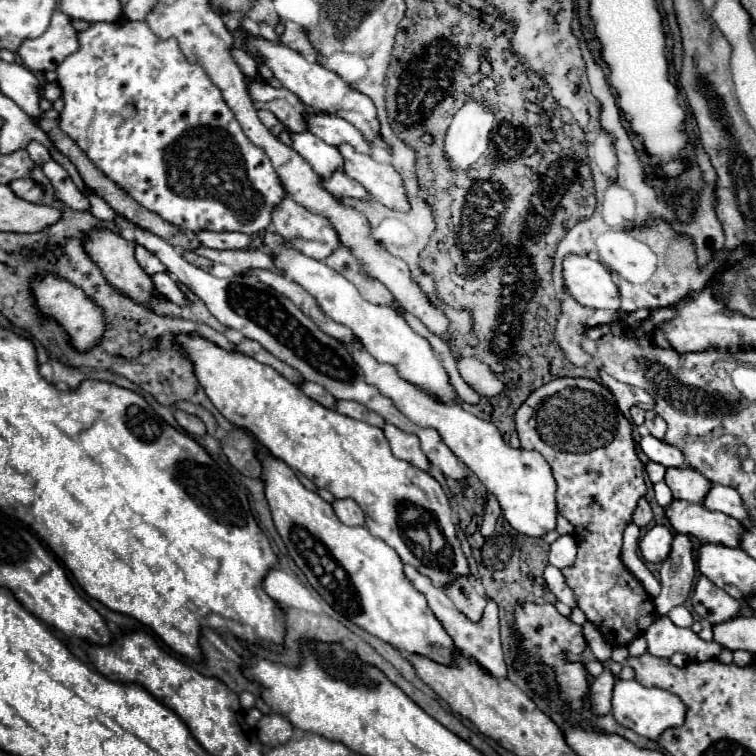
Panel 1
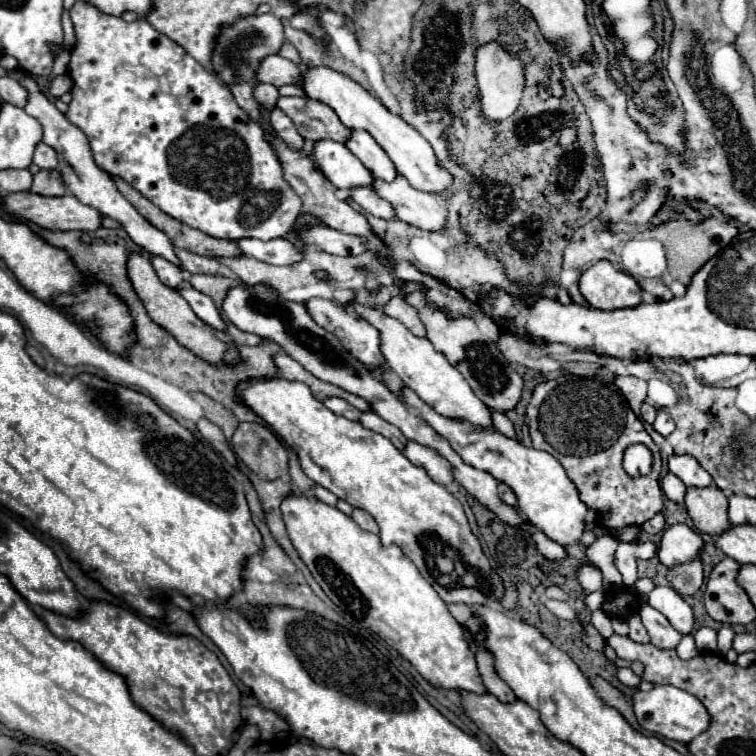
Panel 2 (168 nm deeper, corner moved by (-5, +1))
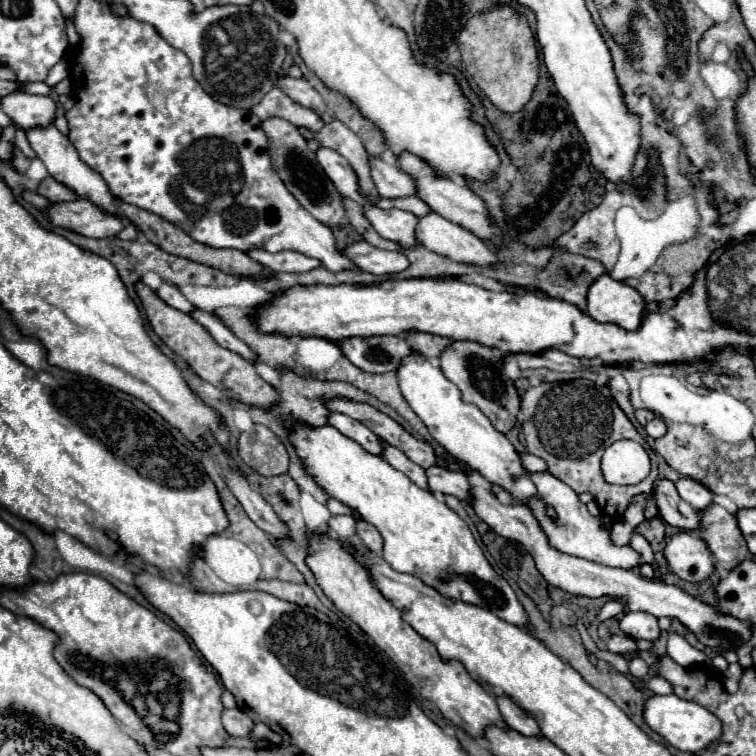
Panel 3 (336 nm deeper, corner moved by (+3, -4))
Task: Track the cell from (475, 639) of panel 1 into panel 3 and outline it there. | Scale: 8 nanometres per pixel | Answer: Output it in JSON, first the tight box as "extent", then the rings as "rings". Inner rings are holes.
{"extent":[496,696,540,736],"rings":[[[496,696],[496,704],[500,708],[504,722],[510,728],[514,728],[516,732],[520,732],[524,736],[540,736],[540,728],[536,724],[536,720],[522,708],[518,708],[508,696]]]}

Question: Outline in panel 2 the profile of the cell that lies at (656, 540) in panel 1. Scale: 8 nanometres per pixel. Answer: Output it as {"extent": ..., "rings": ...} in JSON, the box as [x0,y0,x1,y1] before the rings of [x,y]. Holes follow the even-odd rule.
{"extent":[658,523,704,567],"rings":[[[678,523],[664,531],[658,547],[658,559],[666,567],[690,563],[692,559],[700,557],[702,547],[704,547],[704,541],[700,533],[688,527],[686,523]]]}

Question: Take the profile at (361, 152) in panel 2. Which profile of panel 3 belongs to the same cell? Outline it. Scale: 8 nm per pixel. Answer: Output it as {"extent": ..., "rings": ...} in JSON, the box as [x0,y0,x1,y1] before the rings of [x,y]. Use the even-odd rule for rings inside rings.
{"extent":[368,156,414,198],"rings":[[[370,156],[368,158],[370,176],[380,196],[384,198],[398,198],[398,196],[410,196],[414,192],[414,180],[400,172],[400,168],[394,162],[384,160],[382,156]]]}

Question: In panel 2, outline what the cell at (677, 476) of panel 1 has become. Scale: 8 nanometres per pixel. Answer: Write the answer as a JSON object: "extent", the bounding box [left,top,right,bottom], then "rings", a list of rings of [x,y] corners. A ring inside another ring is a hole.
{"extent":[686,485,732,539],"rings":[[[716,485],[706,489],[688,489],[686,509],[700,533],[716,539],[724,531],[732,529],[732,523],[728,519],[728,499]]]}

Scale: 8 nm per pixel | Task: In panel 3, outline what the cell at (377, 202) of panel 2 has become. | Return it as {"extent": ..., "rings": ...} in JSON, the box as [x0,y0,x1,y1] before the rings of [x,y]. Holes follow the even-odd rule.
{"extent":[364,206,416,248],"rings":[[[364,206],[364,216],[374,226],[374,230],[388,240],[398,242],[404,248],[410,248],[416,244],[414,228],[416,228],[416,216],[404,210],[380,210],[376,206]]]}

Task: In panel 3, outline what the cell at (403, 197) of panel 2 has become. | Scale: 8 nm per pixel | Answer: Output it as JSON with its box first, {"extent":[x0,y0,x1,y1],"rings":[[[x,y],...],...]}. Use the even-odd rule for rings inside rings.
{"extent":[416,212,496,266],"rings":[[[428,212],[424,218],[418,218],[416,240],[428,250],[456,262],[478,266],[496,264],[496,254],[478,236],[450,220],[444,220],[436,212]]]}

